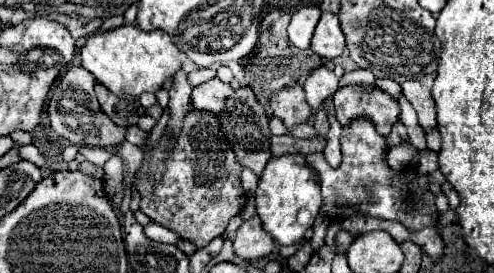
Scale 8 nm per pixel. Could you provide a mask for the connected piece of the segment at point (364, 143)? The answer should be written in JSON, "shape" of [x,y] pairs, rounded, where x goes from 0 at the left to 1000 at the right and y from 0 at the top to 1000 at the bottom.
{"shape":[[[727,429],[715,436],[706,458],[694,465],[690,487],[690,604],[682,619],[674,619],[654,560],[626,560],[617,568],[621,604],[630,604],[646,656],[650,656],[650,700],[654,700],[654,758],[650,758],[650,795],[670,802],[674,788],[682,802],[715,795],[723,780],[739,788],[739,795],[767,795],[767,802],[783,802],[783,810],[808,810],[824,846],[832,853],[848,853],[860,832],[889,832],[889,773],[881,758],[881,714],[868,700],[868,641],[860,634],[844,634],[840,619],[816,619],[816,626],[800,626],[783,604],[783,502],[767,495],[759,473],[759,451],[743,429]]]}

